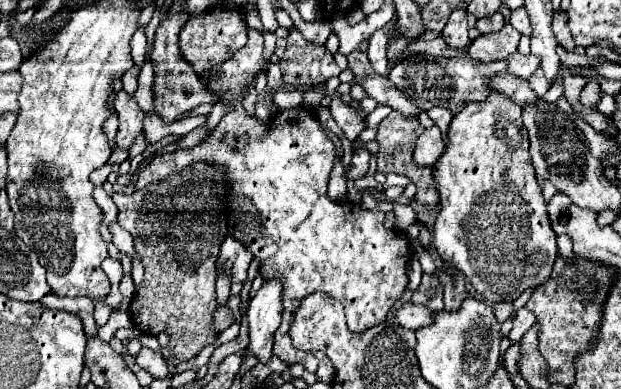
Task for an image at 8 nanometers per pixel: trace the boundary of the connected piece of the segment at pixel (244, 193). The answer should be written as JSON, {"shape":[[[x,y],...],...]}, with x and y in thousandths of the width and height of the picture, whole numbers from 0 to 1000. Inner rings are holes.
{"shape":[[[401,75],[401,105],[395,121],[388,121],[369,157],[353,167],[353,183],[343,188],[333,224],[356,244],[356,265],[372,270],[372,290],[356,306],[356,316],[340,337],[333,362],[311,383],[279,388],[279,393],[259,393],[253,398],[240,429],[230,434],[221,465],[221,486],[230,486],[233,476],[246,465],[266,460],[272,445],[291,440],[295,429],[308,424],[311,414],[340,414],[346,424],[366,429],[366,455],[375,465],[369,470],[369,599],[385,614],[411,661],[420,666],[417,702],[427,717],[449,717],[456,728],[456,830],[443,856],[440,907],[472,938],[485,933],[491,918],[488,902],[478,902],[469,887],[465,871],[465,835],[472,825],[472,799],[478,799],[478,784],[485,784],[485,769],[491,758],[501,758],[507,748],[517,748],[536,769],[546,769],[556,789],[559,815],[559,846],[562,851],[591,851],[604,835],[614,835],[623,825],[623,810],[639,769],[649,763],[649,748],[659,728],[655,717],[655,671],[659,656],[659,614],[652,599],[626,594],[617,578],[620,548],[614,537],[585,537],[581,527],[549,527],[533,517],[527,506],[527,470],[530,445],[536,434],[539,409],[539,373],[533,357],[517,337],[514,311],[491,280],[459,280],[452,285],[452,301],[436,306],[436,321],[420,321],[411,301],[398,301],[391,285],[391,249],[401,229],[401,219],[411,208],[417,177],[427,172],[424,157],[424,90],[411,75]]]}

